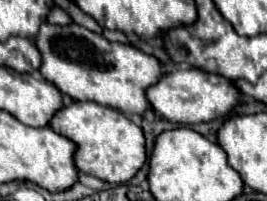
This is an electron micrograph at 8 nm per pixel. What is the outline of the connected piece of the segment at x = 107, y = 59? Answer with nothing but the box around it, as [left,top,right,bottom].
[34,23,164,115]

